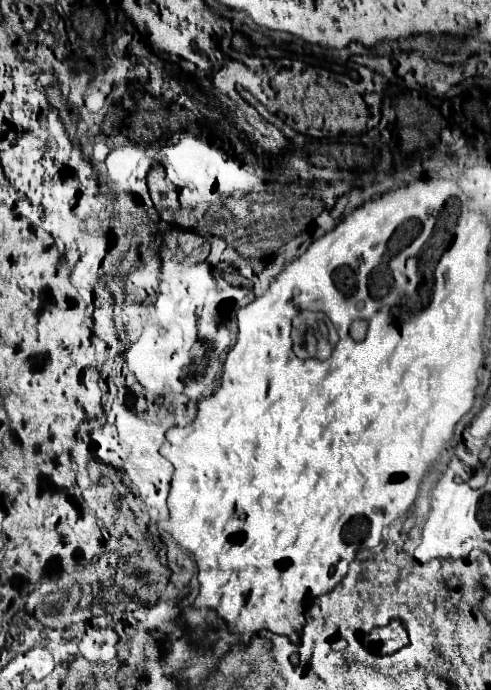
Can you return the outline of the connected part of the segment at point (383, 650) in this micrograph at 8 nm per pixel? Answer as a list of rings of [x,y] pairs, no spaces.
[[[394,618],[386,626],[374,628],[366,639],[372,652],[389,655],[408,644],[408,632],[404,628],[404,622]]]

